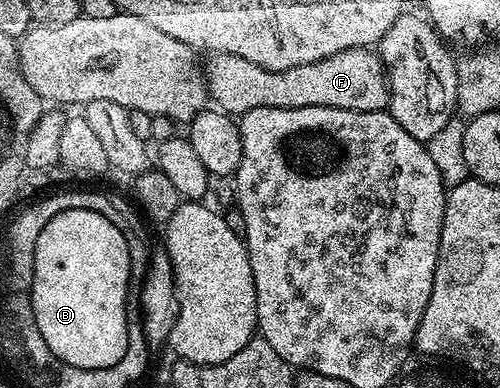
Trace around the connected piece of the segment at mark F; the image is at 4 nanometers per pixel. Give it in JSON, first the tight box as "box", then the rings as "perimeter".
{"box":[205,47,391,117],"perimeter":[[[354,47],[333,53],[309,65],[297,65],[284,71],[266,71],[245,57],[217,55],[205,63],[207,94],[218,110],[241,117],[249,109],[301,109],[302,107],[332,107],[350,111],[387,111],[391,90],[387,88],[387,71],[378,54],[369,47]]]}

